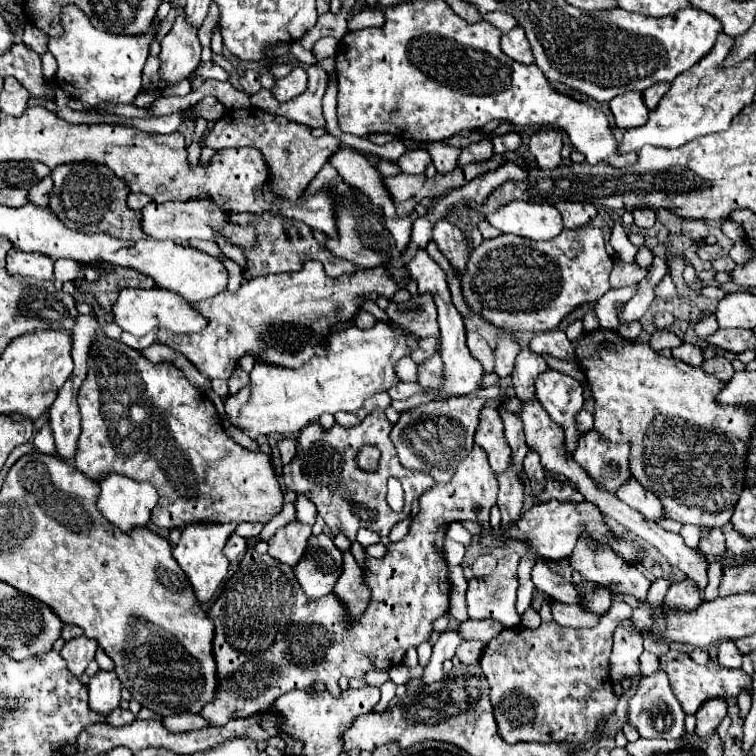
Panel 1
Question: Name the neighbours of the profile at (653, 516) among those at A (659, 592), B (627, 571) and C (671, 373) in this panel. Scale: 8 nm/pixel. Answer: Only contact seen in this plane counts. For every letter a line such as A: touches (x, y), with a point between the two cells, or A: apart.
A: apart
B: apart
C: touches (652, 492)

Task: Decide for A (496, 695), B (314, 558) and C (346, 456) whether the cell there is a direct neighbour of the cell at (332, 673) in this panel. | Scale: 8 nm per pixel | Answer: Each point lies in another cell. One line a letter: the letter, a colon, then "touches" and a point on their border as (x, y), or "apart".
A: apart
B: touches (303, 592)
C: touches (426, 491)

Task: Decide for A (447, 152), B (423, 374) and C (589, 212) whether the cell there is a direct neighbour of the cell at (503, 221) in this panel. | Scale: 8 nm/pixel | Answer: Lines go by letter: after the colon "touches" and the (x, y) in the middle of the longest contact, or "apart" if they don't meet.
A: apart
B: apart
C: touches (560, 214)

